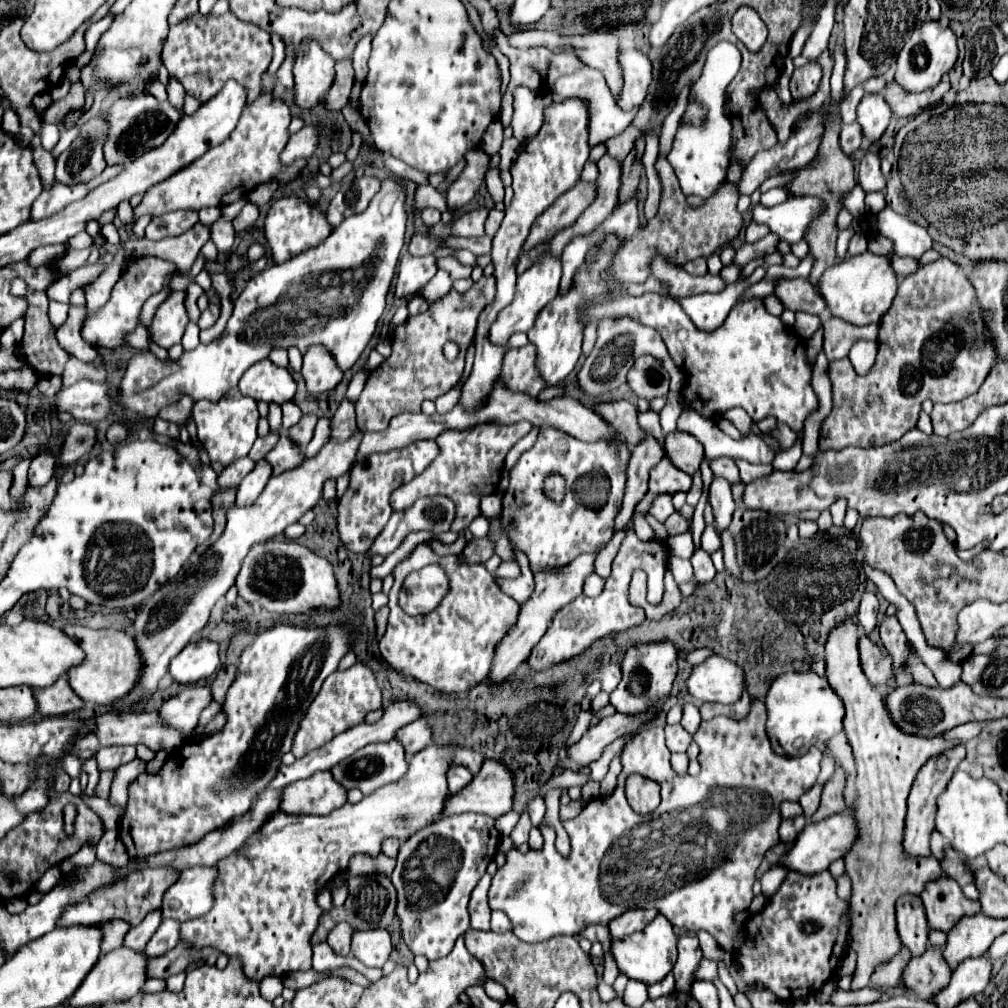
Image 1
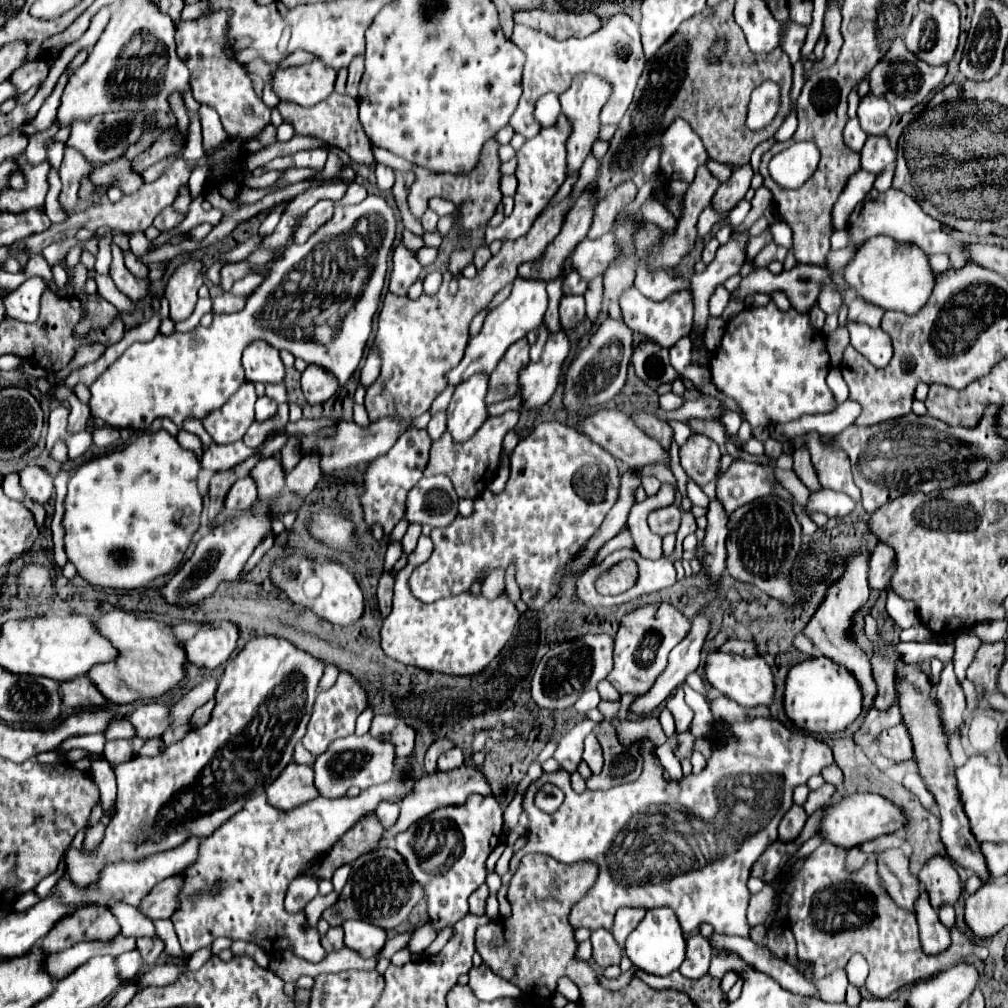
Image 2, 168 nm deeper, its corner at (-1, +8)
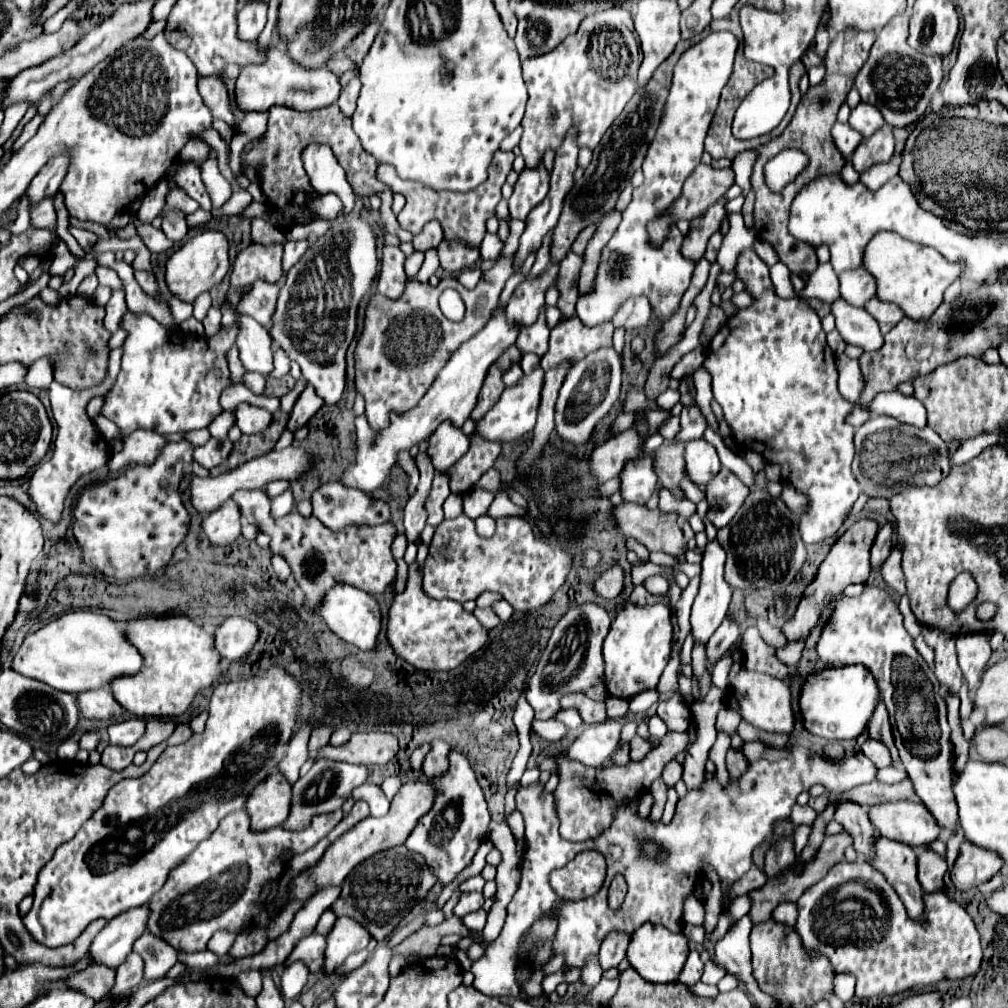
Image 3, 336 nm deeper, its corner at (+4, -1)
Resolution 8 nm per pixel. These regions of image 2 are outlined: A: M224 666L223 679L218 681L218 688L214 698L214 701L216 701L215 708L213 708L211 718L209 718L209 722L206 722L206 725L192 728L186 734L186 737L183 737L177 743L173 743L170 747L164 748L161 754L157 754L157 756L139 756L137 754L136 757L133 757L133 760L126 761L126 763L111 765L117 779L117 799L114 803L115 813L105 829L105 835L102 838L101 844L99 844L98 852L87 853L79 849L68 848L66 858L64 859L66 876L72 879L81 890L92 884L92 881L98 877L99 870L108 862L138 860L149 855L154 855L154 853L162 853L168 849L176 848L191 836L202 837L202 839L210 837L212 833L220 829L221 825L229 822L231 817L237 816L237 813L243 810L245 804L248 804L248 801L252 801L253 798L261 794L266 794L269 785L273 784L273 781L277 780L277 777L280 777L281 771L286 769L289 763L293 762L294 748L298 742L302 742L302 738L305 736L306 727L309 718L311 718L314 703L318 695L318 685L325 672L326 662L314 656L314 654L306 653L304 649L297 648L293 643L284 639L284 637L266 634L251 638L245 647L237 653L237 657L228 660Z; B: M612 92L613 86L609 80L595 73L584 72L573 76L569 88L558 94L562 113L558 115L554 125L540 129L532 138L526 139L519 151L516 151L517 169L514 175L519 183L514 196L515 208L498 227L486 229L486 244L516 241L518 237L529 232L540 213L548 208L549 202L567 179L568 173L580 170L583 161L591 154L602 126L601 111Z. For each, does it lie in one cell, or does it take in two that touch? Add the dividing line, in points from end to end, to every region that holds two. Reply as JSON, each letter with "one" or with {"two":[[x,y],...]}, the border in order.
{"A":"one","B":{"two":[[562,113],[568,118],[572,127],[565,144],[567,170],[569,172]]}}

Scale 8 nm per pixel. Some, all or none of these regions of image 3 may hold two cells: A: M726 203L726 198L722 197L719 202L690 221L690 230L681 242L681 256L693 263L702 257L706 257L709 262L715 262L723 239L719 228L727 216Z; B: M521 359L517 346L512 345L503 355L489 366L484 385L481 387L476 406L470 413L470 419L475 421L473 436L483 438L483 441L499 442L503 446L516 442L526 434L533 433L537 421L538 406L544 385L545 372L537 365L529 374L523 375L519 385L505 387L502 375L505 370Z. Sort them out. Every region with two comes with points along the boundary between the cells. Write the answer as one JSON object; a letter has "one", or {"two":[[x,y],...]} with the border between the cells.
{"A":{"two":[[718,228],[708,238],[703,253],[704,256]]},"B":{"two":[[505,387],[498,399],[475,421]]}}

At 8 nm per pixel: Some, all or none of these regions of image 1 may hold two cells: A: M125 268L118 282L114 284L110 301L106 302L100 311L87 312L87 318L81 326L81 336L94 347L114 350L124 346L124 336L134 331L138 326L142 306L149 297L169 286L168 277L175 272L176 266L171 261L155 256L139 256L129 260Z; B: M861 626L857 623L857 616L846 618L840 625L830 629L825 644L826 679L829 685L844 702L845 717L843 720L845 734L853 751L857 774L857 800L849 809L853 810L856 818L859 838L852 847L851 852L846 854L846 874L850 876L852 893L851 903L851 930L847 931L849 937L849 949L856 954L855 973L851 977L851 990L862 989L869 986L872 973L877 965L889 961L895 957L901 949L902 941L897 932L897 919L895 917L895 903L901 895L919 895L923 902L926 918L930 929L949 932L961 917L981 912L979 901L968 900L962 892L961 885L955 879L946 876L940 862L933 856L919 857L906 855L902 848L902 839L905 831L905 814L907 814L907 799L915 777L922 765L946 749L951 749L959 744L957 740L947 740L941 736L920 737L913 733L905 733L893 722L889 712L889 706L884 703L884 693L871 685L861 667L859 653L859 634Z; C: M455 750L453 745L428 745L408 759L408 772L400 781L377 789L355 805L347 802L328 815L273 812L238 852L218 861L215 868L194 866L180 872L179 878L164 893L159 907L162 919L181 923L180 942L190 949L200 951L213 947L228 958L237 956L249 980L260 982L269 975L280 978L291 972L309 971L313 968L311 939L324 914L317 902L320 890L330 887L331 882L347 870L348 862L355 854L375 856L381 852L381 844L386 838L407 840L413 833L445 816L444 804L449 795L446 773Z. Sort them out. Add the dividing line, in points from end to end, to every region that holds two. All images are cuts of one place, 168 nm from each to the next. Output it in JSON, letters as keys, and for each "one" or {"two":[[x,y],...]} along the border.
{"A":"one","B":{"two":[[945,874],[930,880],[923,887],[919,893],[920,895]]},"C":{"two":[[215,867],[216,875],[211,886],[211,907],[202,915],[185,920],[181,924]]}}

